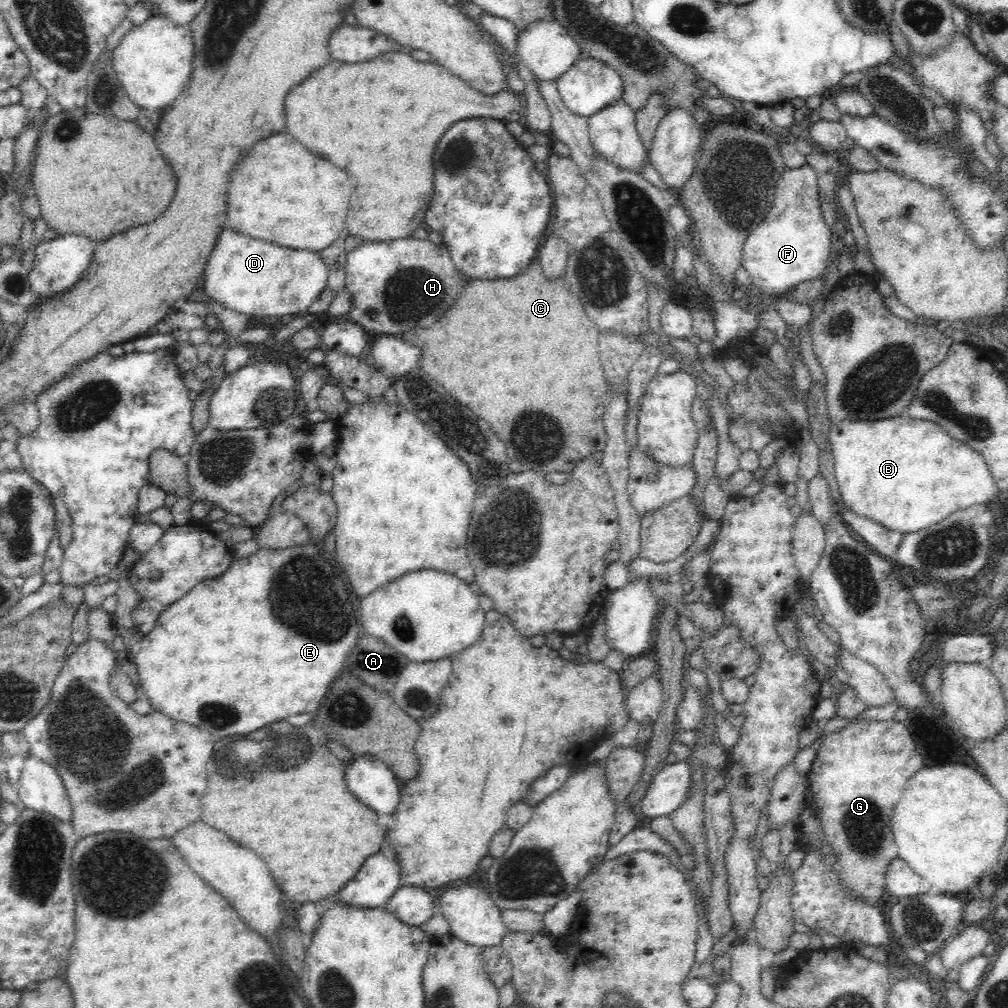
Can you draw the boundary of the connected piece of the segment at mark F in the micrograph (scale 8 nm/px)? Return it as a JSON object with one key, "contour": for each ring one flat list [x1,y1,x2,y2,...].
{"contour":[[808,163,786,168,776,184,773,205,766,218,748,236,742,248,742,265,752,285,765,296,778,296,794,286,825,274,832,258,830,231,818,208,818,181]]}

